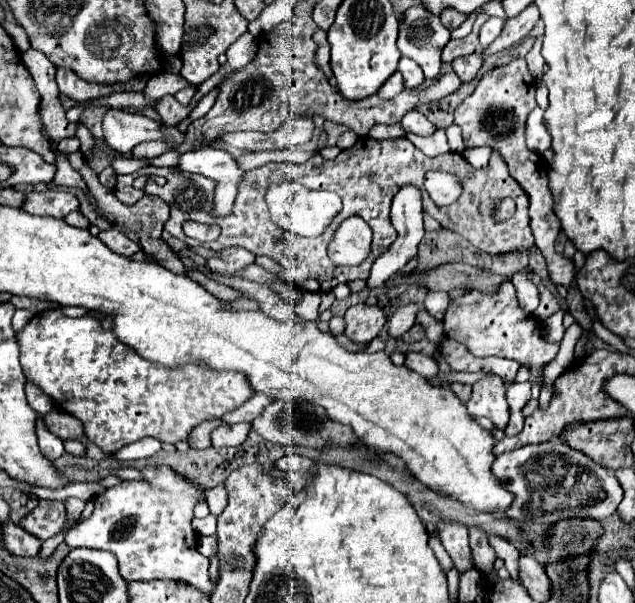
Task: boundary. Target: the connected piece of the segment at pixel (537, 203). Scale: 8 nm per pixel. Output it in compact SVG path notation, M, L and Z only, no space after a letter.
M514 59L508 65L494 67L480 77L476 91L456 107L454 123L462 129L466 147L486 145L492 149L494 147L500 149L502 157L508 163L510 175L530 195L530 225L534 233L534 243L542 249L546 257L552 283L564 285L568 289L574 277L574 265L570 259L556 255L554 251L554 239L560 231L560 219L554 215L554 195L548 187L548 163L542 161L540 155L534 155L524 143L524 123L528 113L536 107L534 91L536 91L536 81L528 71L526 61Z

